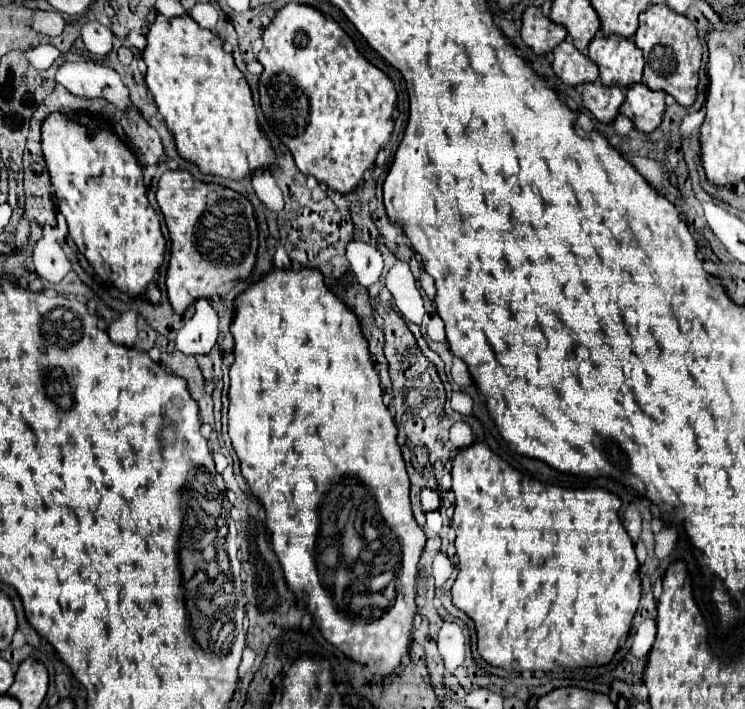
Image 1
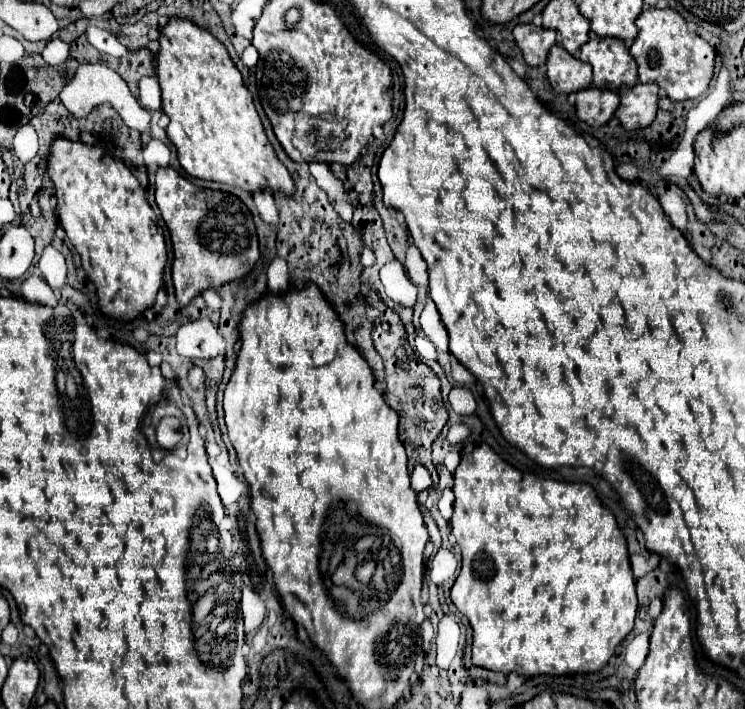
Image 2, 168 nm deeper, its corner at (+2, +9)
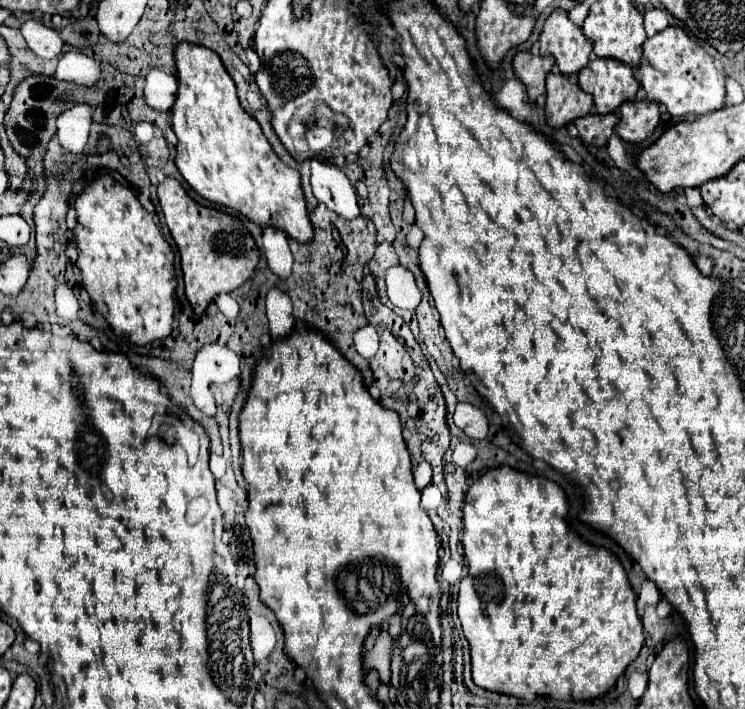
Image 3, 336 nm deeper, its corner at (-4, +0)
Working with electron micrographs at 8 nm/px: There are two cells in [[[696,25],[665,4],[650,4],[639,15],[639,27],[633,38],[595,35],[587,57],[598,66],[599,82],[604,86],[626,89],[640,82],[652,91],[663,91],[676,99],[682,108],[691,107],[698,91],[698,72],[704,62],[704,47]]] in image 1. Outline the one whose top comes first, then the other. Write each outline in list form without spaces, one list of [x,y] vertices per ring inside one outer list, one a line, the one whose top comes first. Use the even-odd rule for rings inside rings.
[[[650,4],[639,15],[639,27],[633,41],[643,54],[642,83],[652,91],[663,91],[676,99],[682,108],[691,107],[698,91],[698,72],[704,62],[704,47],[696,25],[686,16],[678,15],[665,4]]]
[[[599,33],[589,43],[586,54],[598,66],[599,82],[604,86],[626,89],[642,81],[645,62],[633,38]]]

